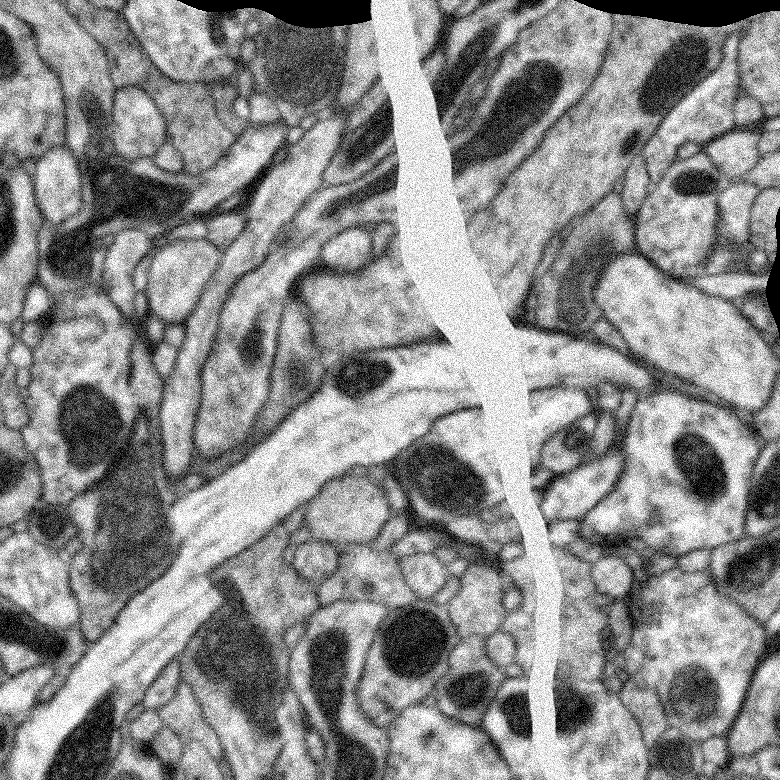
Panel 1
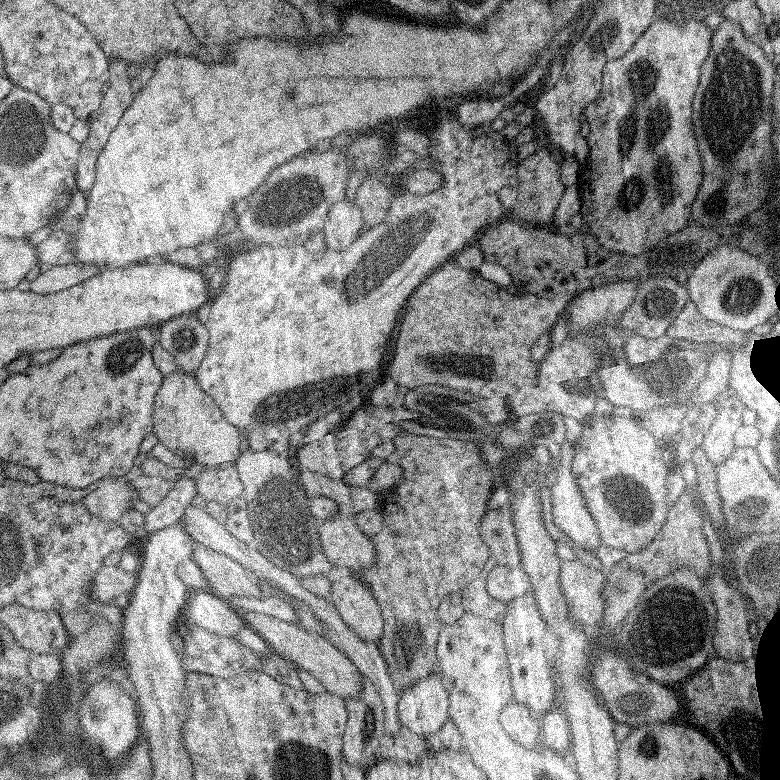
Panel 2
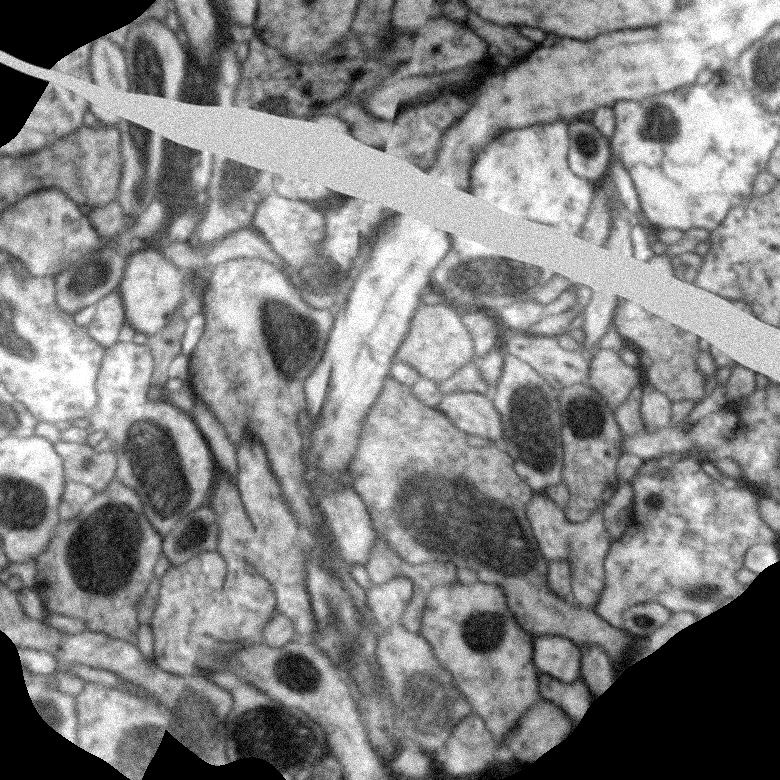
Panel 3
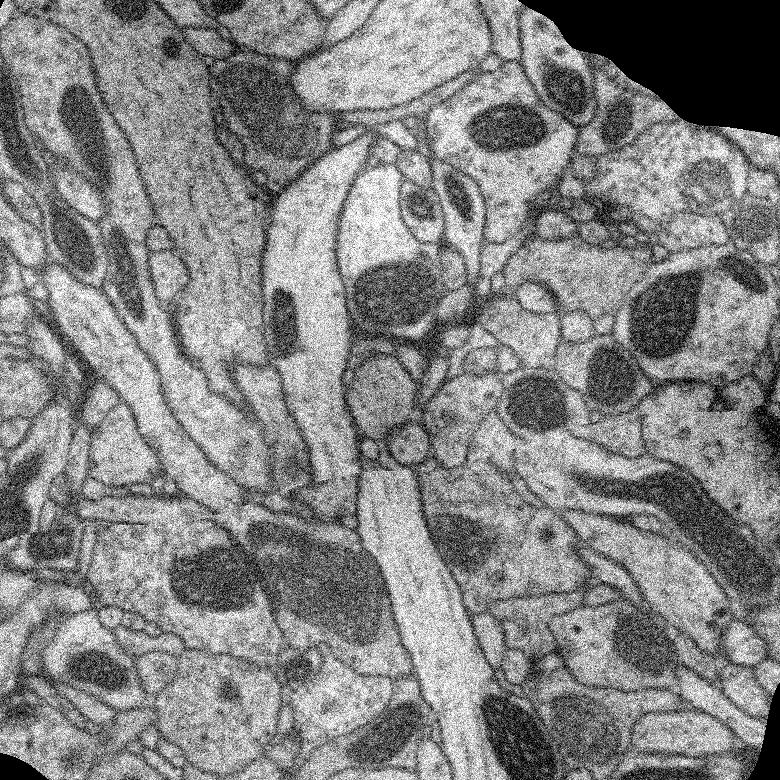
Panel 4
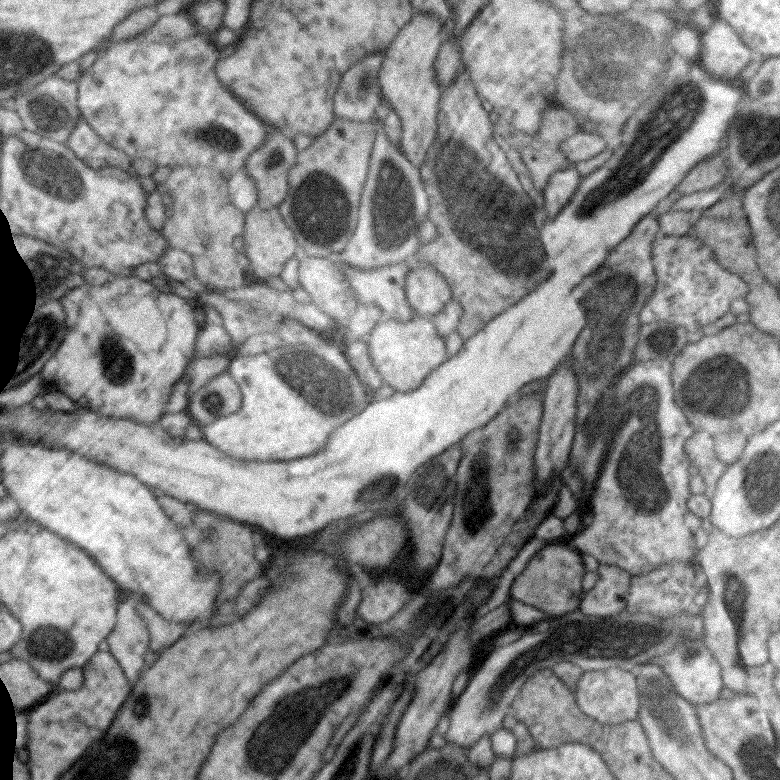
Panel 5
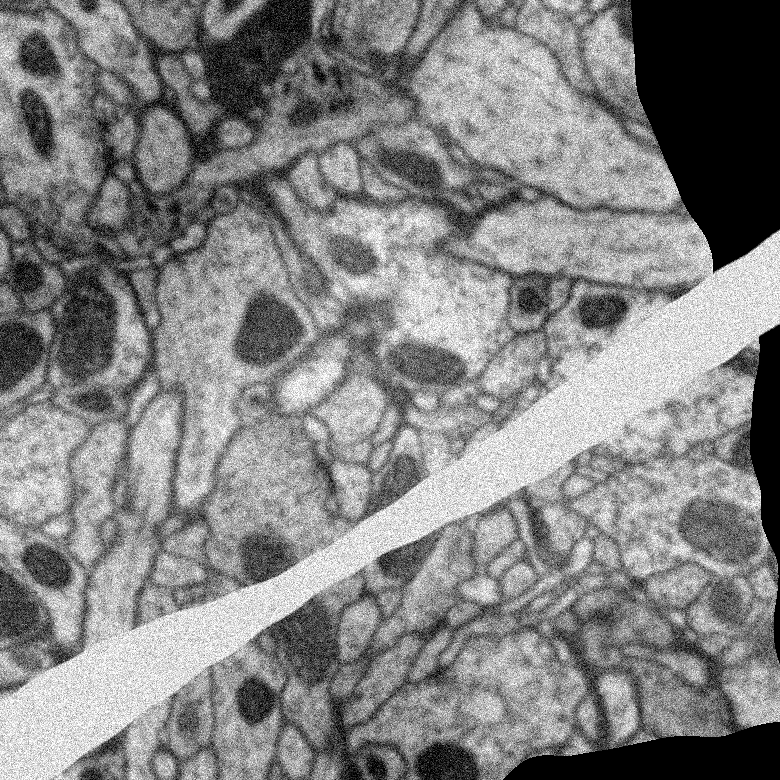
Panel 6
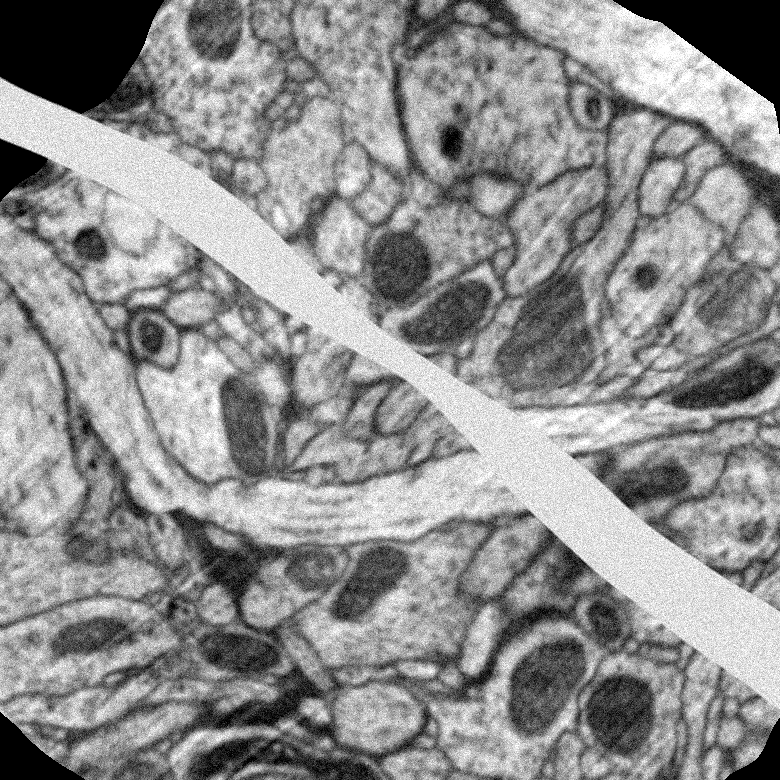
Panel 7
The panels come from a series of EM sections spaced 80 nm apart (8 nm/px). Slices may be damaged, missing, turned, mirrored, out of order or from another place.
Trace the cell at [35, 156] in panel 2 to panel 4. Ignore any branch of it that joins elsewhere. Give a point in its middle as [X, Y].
[263, 14]

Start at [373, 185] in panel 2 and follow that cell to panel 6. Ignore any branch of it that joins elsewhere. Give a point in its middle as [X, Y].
[305, 178]

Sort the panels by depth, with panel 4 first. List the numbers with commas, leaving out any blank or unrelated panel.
4, 1, 5, 7, 3, 6, 2

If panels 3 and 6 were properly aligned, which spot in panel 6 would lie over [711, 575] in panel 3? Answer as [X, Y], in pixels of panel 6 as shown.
[479, 755]

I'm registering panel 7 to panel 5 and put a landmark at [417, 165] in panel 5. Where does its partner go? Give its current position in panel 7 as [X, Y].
[514, 298]

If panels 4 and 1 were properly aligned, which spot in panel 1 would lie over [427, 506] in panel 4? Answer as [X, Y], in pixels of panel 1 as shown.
[238, 552]

